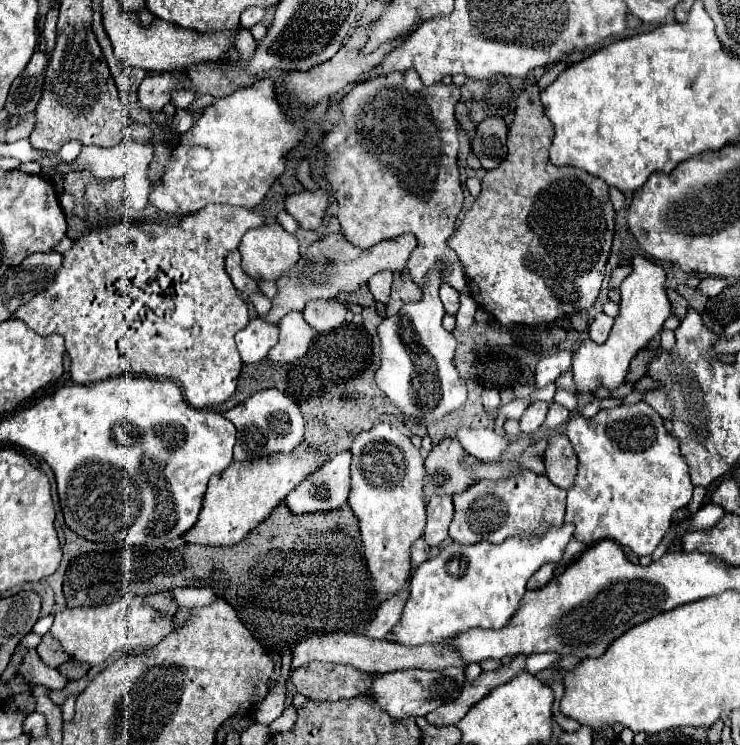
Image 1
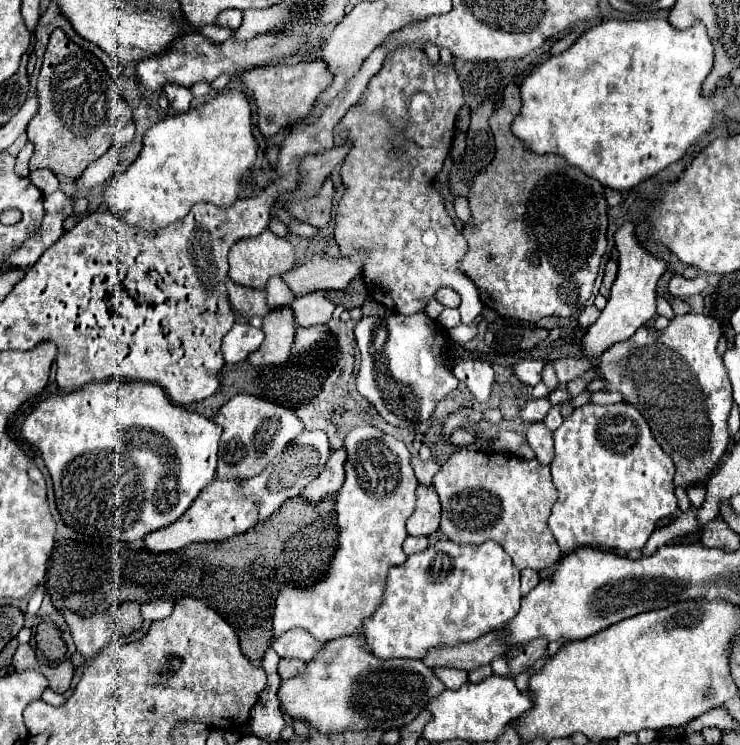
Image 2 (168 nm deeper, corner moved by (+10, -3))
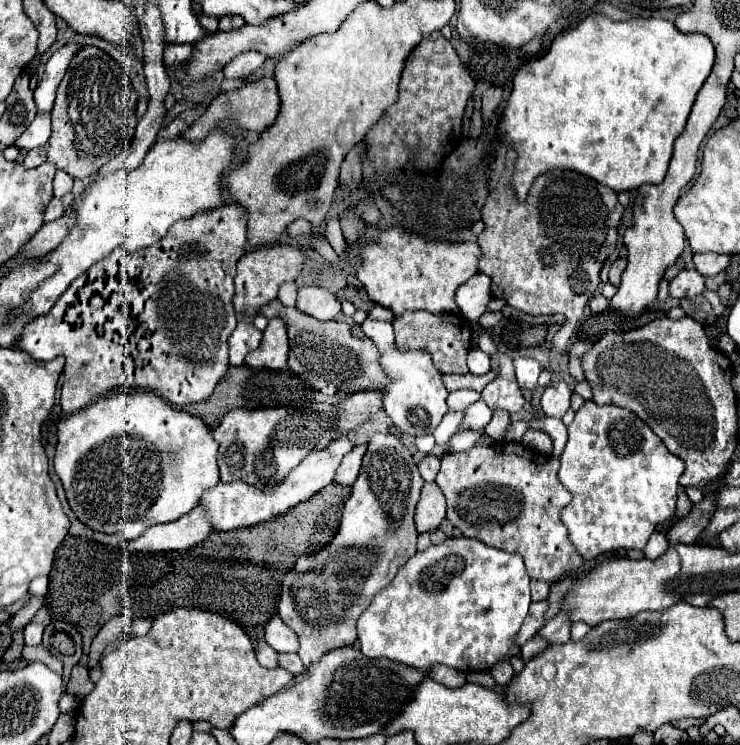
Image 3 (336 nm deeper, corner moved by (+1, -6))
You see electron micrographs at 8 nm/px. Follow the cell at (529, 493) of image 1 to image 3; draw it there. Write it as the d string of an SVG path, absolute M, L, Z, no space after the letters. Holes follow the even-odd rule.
M497 443L489 447L475 445L463 453L443 455L435 483L447 499L447 519L459 527L465 537L479 539L501 551L519 553L525 559L525 567L531 579L555 583L565 573L575 573L585 565L585 559L575 551L561 521L561 509L571 501L571 493L557 479L557 471L559 459L529 451L521 443Z

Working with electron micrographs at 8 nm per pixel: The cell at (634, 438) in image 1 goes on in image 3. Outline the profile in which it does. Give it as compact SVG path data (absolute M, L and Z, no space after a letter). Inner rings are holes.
M585 401L567 429L569 439L561 455L559 481L571 491L573 501L563 509L561 519L569 529L575 549L583 559L595 559L615 549L643 549L655 527L675 513L677 487L685 463L673 455L637 415L617 405L601 407L593 401Z

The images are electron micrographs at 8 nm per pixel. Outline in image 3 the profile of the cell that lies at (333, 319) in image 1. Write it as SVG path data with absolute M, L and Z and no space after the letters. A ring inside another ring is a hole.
M299 287L295 307L319 321L335 319L341 313L341 303L337 297L323 287Z

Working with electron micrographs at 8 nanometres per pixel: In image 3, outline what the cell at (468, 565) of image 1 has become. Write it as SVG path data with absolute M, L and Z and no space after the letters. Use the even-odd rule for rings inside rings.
M449 537L445 543L441 545L429 545L425 551L417 551L401 569L399 573L395 575L395 579L385 587L381 589L371 605L361 613L361 617L357 619L357 633L359 633L359 645L361 645L361 653L371 657L371 659L391 659L391 661L397 661L397 663L403 663L403 665L409 665L413 669L419 669L419 671L429 671L433 665L449 665L457 671L487 671L491 669L495 663L499 663L501 659L505 657L513 657L513 655L519 655L521 653L521 647L517 645L515 637L523 625L523 619L527 615L527 609L531 605L531 595L529 595L529 575L525 571L525 565L523 565L523 559L521 555L517 553L505 553L501 549L493 549L477 539L469 539L469 537Z

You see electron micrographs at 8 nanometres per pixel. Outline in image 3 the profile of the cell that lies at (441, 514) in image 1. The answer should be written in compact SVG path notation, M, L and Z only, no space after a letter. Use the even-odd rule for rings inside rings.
M425 483L417 501L415 525L419 533L437 529L445 519L445 497L435 483Z

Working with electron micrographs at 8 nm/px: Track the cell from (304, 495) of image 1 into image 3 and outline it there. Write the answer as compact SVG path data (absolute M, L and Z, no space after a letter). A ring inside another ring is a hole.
M357 445L353 447L353 451L349 451L345 455L345 459L341 461L337 473L335 473L335 483L341 483L341 485L353 485L357 475L359 475L359 469L361 469L361 459L367 451L367 445Z

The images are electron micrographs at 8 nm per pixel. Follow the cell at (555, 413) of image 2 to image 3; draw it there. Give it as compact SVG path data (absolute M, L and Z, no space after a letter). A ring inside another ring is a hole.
M544 417L542 419L531 419L529 422L530 429L541 429L545 431L551 441L553 441L553 457L561 457L565 441L567 441L567 427L563 425L561 419L552 419L551 417Z

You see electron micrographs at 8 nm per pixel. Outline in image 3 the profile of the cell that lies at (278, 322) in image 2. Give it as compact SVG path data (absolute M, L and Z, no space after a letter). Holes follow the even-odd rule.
M269 319L269 325L263 331L261 345L251 351L245 357L245 363L249 367L265 367L273 371L287 369L287 351L289 351L289 341L287 341L287 327L281 319Z

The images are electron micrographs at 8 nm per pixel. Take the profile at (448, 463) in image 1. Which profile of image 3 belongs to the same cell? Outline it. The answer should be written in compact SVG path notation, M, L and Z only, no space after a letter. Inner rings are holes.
M427 455L423 461L419 461L419 473L425 481L435 481L435 475L439 471L439 457L435 455Z

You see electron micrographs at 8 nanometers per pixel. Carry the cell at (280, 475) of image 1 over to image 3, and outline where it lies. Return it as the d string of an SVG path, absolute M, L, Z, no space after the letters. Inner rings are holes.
M195 507L173 523L153 525L145 529L137 539L125 541L125 547L141 553L183 551L201 543L209 533L213 533L213 527L209 527L209 519L205 519L205 513Z

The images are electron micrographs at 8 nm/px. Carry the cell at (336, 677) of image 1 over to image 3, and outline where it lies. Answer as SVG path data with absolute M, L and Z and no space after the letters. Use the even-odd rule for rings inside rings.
M277 653L277 661L279 661L281 667L285 667L287 671L291 671L293 675L299 675L305 669L297 653Z

